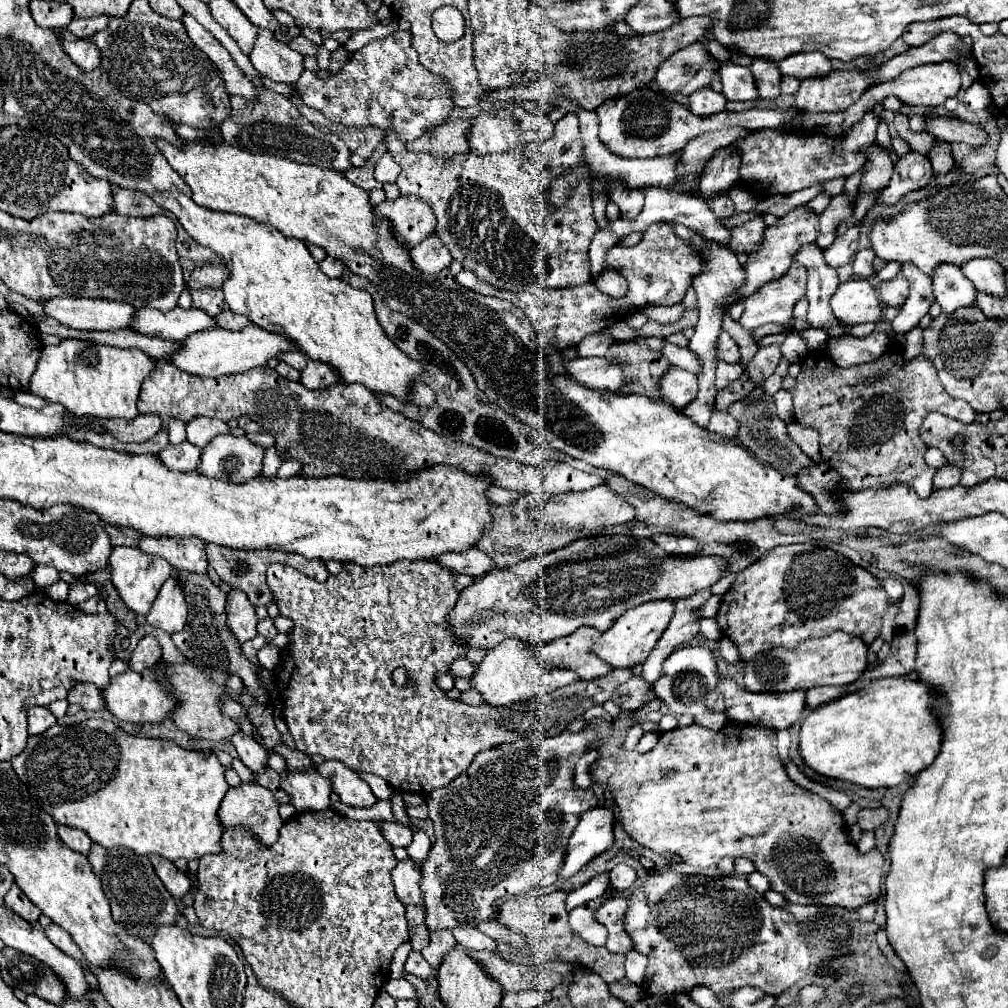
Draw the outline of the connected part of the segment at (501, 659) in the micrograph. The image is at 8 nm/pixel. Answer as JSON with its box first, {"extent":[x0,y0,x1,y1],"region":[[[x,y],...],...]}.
{"extent":[473,639,579,705],"region":[[[509,639],[493,647],[483,659],[483,663],[479,663],[473,679],[475,679],[475,689],[481,691],[481,695],[489,705],[519,703],[525,699],[533,699],[537,695],[547,695],[563,685],[579,681],[573,669],[545,669],[543,665],[539,665],[535,659],[535,647],[521,639]]]}

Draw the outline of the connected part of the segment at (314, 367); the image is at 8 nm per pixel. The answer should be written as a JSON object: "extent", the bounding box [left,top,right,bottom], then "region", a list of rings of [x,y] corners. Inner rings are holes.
{"extent":[301,361,337,389],"region":[[[307,361],[307,367],[301,371],[301,383],[307,389],[323,389],[329,387],[337,381],[337,373],[333,373],[333,369],[329,369],[329,365],[321,363],[321,361]]]}

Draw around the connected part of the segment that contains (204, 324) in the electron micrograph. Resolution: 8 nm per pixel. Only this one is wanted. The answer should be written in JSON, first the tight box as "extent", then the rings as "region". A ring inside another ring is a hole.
{"extent":[131,307,217,341],"region":[[[143,307],[135,313],[131,321],[131,329],[159,339],[169,339],[169,341],[183,341],[193,333],[213,329],[213,327],[217,327],[217,323],[205,311],[181,309],[181,307],[167,311],[167,315],[157,309]]]}

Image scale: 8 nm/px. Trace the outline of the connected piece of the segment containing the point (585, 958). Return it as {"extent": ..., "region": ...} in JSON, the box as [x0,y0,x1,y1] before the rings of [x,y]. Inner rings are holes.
{"extent":[495,891,625,983],"region":[[[553,891],[547,895],[525,895],[525,897],[511,897],[505,899],[503,903],[497,905],[497,921],[515,935],[521,935],[525,939],[525,949],[515,949],[505,941],[495,941],[497,949],[507,955],[531,955],[541,961],[563,961],[563,963],[573,963],[587,967],[601,975],[605,983],[613,983],[625,977],[625,965],[623,965],[623,955],[609,953],[605,947],[591,947],[583,939],[579,939],[575,933],[571,933],[567,925],[567,909],[565,909],[565,899],[567,891]]]}

